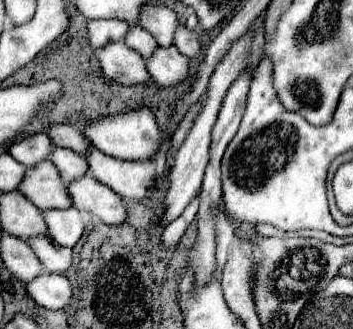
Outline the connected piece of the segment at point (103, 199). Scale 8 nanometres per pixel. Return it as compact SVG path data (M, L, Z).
M90 175L68 183L68 195L76 209L88 211L108 225L118 225L126 219L126 207L122 199L110 187L98 183Z

